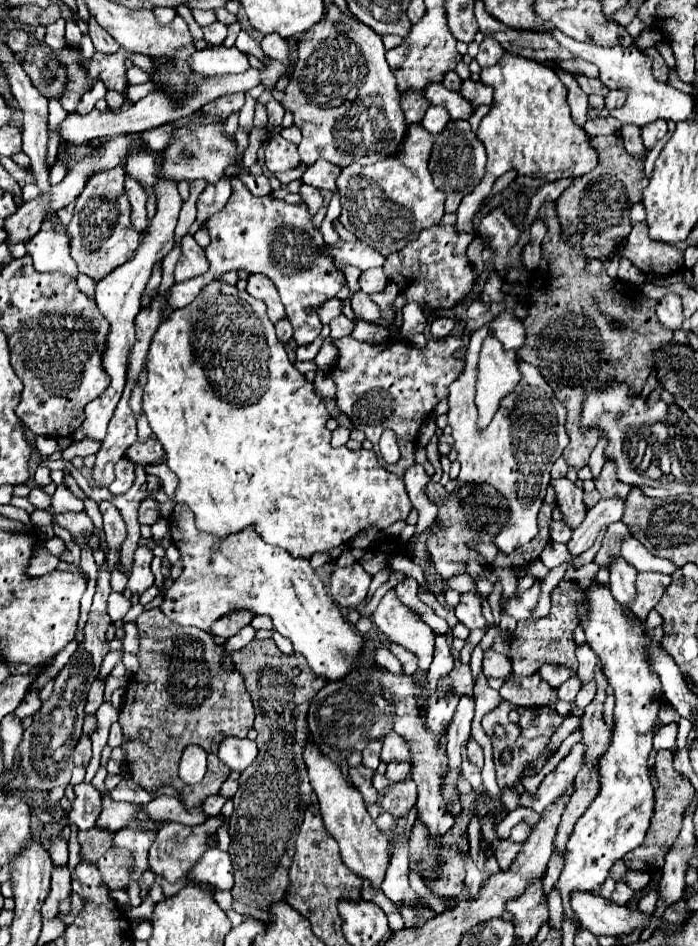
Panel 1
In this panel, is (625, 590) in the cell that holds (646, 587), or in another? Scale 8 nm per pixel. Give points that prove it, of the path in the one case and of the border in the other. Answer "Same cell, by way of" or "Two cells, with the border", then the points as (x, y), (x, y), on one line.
Two cells, with the border (638, 572), (635, 581), (637, 588), (636, 599), (632, 602), (630, 608), (640, 620)

